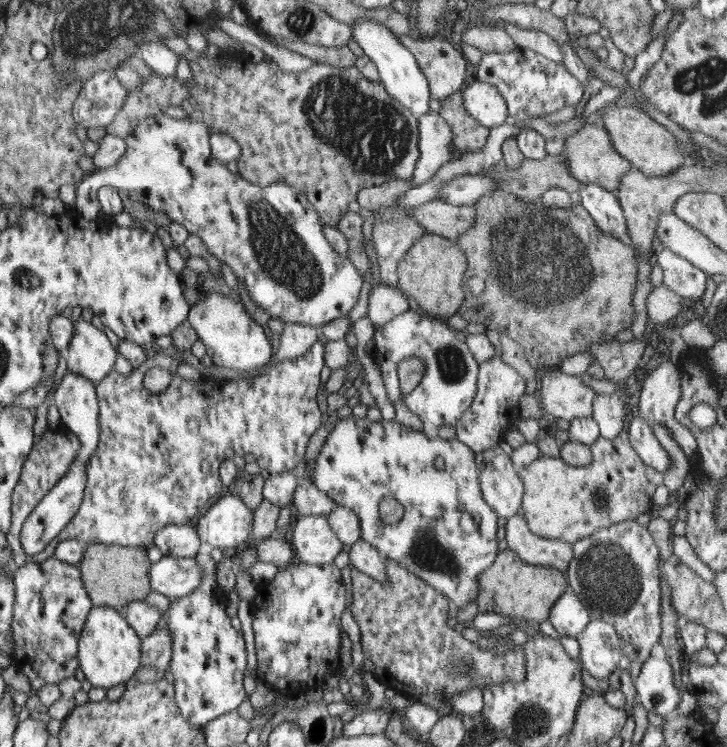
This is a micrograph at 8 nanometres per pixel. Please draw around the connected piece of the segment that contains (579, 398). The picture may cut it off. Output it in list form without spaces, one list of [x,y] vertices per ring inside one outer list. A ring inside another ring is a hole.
[[[555,369],[539,380],[537,395],[552,420],[564,418],[571,421],[573,418],[592,416],[597,393],[582,383],[578,375]]]

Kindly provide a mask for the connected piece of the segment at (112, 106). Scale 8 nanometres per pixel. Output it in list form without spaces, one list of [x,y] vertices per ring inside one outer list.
[[[100,71],[79,86],[71,114],[80,127],[107,127],[122,108],[127,94],[114,71]]]

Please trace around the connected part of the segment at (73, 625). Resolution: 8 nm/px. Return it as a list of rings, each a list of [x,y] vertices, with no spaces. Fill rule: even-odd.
[[[52,556],[46,560],[43,560],[42,562],[28,563],[20,568],[16,568],[13,574],[13,583],[15,586],[15,606],[13,608],[11,622],[14,639],[12,659],[14,659],[13,665],[18,669],[18,672],[28,677],[32,689],[34,689],[36,692],[40,691],[40,689],[42,689],[42,687],[44,687],[46,684],[59,685],[65,678],[74,677],[76,674],[80,674],[80,660],[77,658],[78,641],[80,638],[80,633],[84,628],[83,624],[85,623],[87,614],[94,606],[94,603],[91,601],[91,597],[87,593],[86,587],[83,585],[82,572],[79,570],[78,565],[71,565],[66,562],[62,562],[60,559]]]

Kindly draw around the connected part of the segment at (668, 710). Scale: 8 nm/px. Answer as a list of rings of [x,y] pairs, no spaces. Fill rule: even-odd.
[[[660,642],[652,646],[650,657],[640,665],[633,681],[638,692],[637,700],[647,712],[654,712],[654,714],[663,718],[675,714],[679,703],[682,701],[682,696],[674,686],[672,668],[666,659],[666,652]]]

